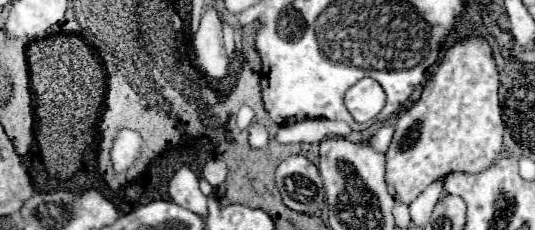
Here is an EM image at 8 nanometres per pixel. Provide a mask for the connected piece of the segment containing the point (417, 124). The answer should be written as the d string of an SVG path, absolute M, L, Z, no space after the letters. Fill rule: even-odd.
M465 38L447 50L443 62L435 66L419 102L397 120L395 136L389 146L391 150L387 152L387 186L395 200L411 204L439 176L447 176L451 172L481 172L495 162L503 146L505 130L497 88L497 68L487 40Z

